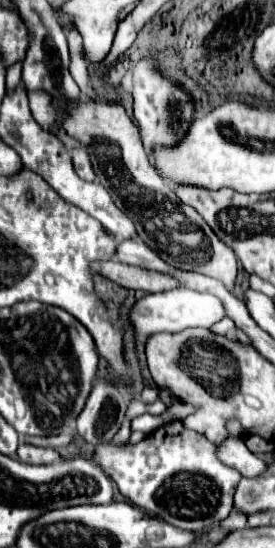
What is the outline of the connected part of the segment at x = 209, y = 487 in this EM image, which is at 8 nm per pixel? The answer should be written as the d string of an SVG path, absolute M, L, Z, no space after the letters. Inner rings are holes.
M178 421L158 427L136 445L96 445L88 461L100 467L118 485L118 491L134 505L178 529L188 531L200 531L226 519L234 507L232 497L236 485L242 479L236 469L226 467L216 457L212 441L186 429Z

